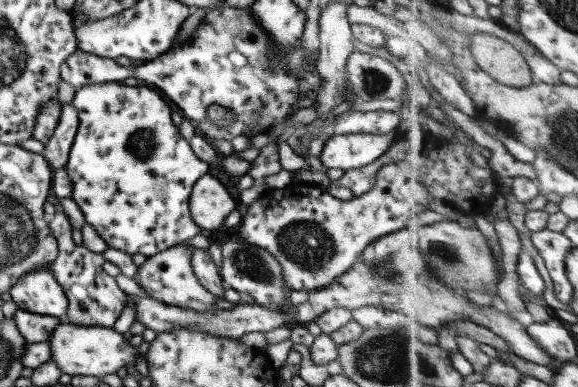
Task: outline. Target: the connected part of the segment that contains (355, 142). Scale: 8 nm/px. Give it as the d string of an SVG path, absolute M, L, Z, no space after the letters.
M399 133L332 135L323 143L318 159L327 169L354 169L373 162L398 136Z

